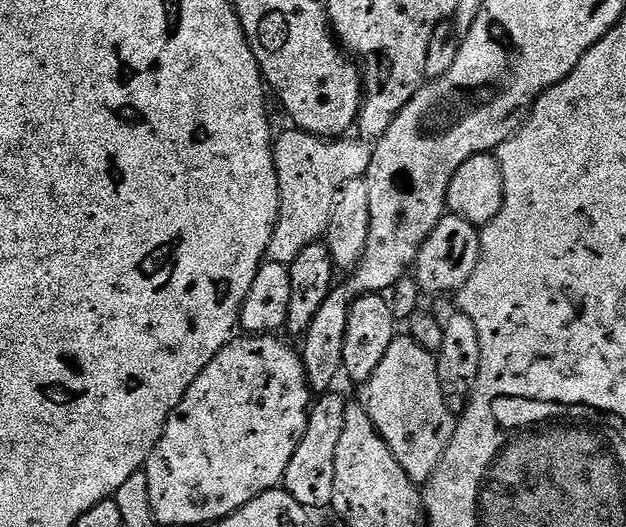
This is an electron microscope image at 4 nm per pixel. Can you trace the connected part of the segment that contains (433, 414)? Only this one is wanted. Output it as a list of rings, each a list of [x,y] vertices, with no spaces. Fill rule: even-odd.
[[[398,334],[391,342],[387,354],[383,354],[383,362],[379,362],[375,374],[371,374],[364,392],[363,403],[369,409],[369,417],[377,427],[377,433],[381,435],[383,442],[387,442],[391,454],[395,454],[399,466],[403,466],[403,470],[412,478],[414,484],[424,485],[433,477],[433,471],[439,466],[451,442],[453,431],[457,429],[455,413],[449,409],[443,398],[436,355],[423,350],[423,346],[419,346],[419,342],[415,342],[409,335]]]

